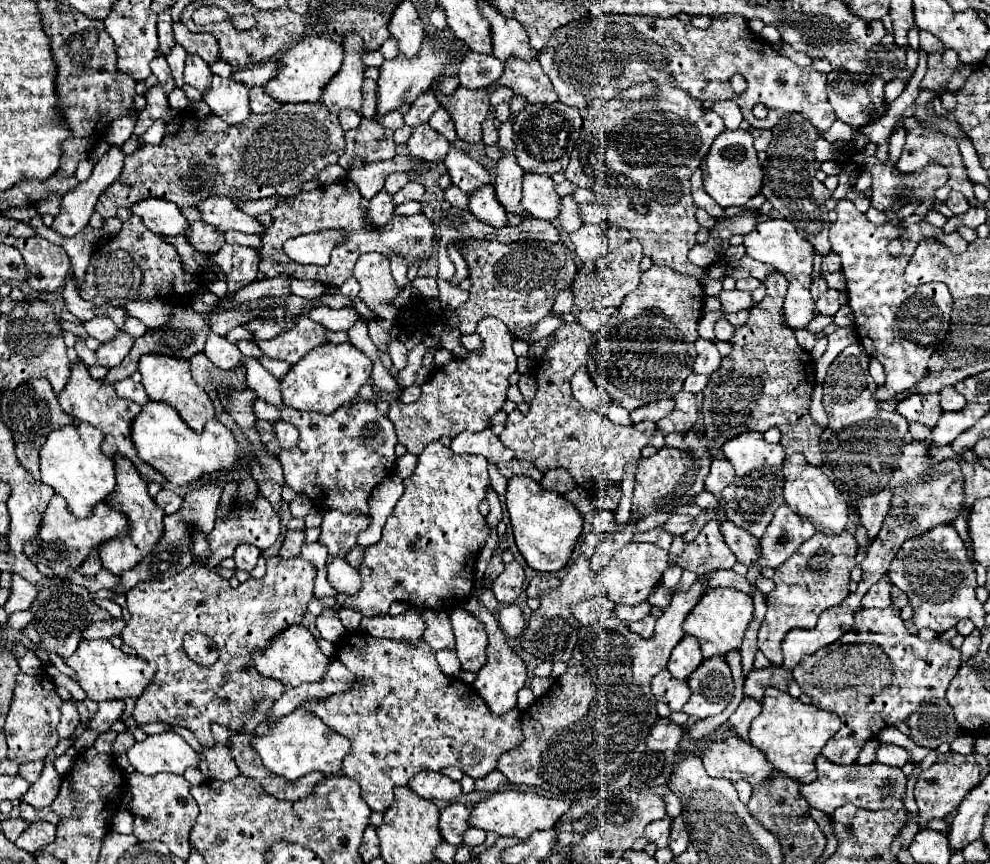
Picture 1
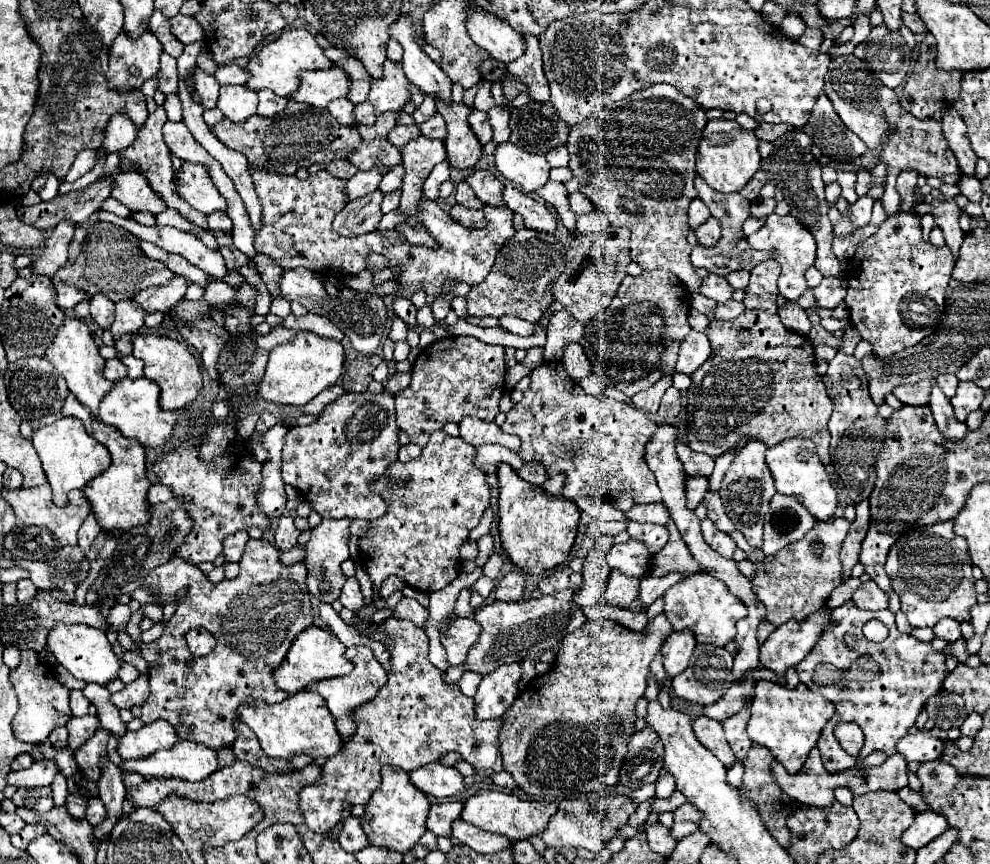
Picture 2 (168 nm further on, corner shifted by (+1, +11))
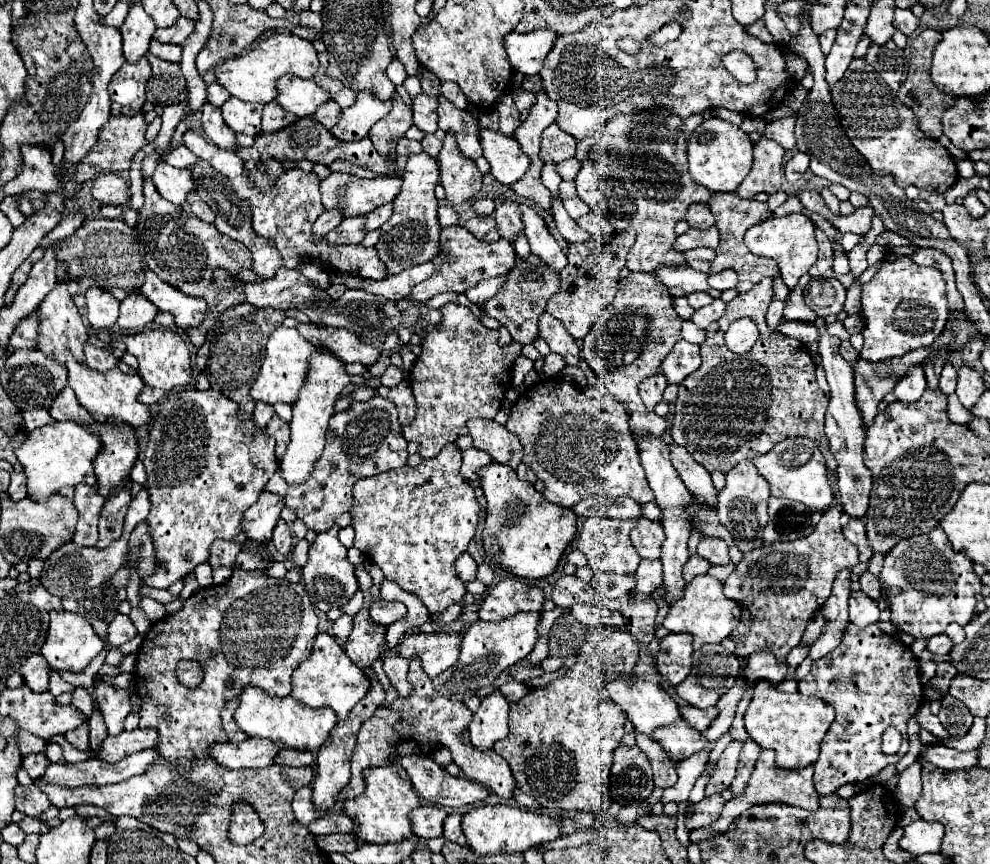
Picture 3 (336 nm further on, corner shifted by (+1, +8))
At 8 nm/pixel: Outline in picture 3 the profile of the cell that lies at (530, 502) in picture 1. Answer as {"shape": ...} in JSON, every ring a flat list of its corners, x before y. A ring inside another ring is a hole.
{"shape":[[489,463,477,471,479,485,487,499,483,549,493,561,523,579,547,577,559,565,565,547,575,537,577,515,571,509,549,503,535,487,521,481,517,473,503,463]]}

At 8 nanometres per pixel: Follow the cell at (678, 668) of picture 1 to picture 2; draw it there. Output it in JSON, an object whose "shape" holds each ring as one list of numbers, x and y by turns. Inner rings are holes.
{"shape":[[691,630,673,632,667,638,661,654,663,654,663,666,671,678,681,674,687,668,687,662,691,658,695,646,697,646,697,642,695,642,695,636,691,634]]}

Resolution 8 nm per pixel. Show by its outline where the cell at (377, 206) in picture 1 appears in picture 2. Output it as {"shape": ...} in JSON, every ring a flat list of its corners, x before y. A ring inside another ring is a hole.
{"shape":[[379,190,367,194,365,198,357,198,347,202,347,206,335,214,333,232,341,236,359,236,377,230,383,212,381,212,383,194]]}

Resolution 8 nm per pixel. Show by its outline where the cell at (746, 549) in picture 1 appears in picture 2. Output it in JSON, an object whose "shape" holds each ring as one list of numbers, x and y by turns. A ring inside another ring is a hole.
{"shape":[[707,492,705,496,707,500,707,518,713,520,713,524,721,530,721,532,733,532,735,530,735,524,731,522,731,518,727,516,723,504,721,504,721,498,719,498,719,492]]}

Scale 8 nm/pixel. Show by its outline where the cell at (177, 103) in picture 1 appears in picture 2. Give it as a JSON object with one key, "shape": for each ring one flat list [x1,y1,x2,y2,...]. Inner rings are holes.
{"shape":[[167,94,163,106,167,110,169,120,181,120,181,108,179,108,179,96,177,94]]}

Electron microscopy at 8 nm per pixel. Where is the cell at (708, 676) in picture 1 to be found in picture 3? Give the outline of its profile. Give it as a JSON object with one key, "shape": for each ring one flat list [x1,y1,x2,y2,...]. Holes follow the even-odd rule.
{"shape":[[707,645,693,653,687,681,677,685,677,695,693,707,713,707,735,683,739,661,723,645]]}

